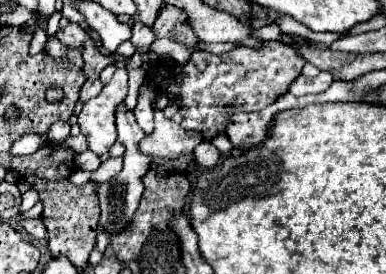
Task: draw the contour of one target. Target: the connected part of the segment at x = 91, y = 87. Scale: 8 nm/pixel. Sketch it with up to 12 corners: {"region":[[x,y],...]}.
{"region":[[87,80],[79,100],[87,102],[103,90],[101,80]]}

